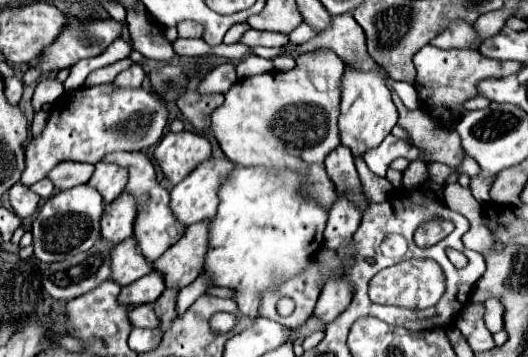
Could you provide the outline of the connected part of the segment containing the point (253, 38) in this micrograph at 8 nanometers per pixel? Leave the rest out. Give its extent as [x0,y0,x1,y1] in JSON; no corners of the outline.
[241,30,289,48]

